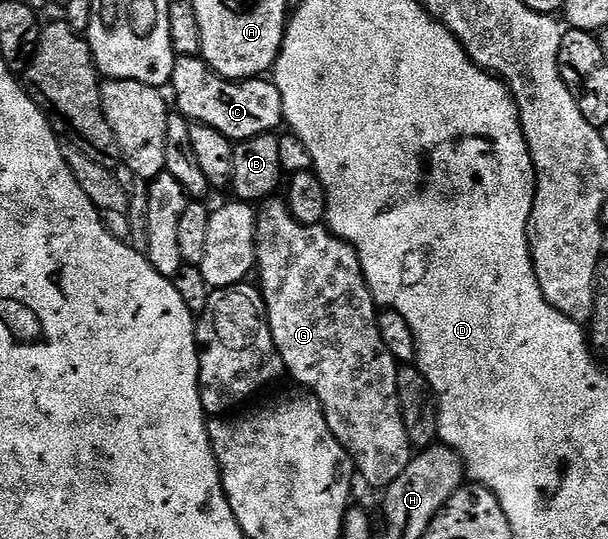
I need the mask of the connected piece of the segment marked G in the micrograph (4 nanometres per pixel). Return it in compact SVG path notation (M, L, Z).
M268 198L258 205L255 217L255 263L257 265L257 277L259 276L257 287L263 294L263 305L267 307L267 325L273 334L275 351L283 360L284 369L289 373L289 376L291 372L292 378L297 383L304 384L307 387L304 389L319 401L327 419L329 430L343 443L344 450L353 457L353 464L358 475L360 472L371 484L386 486L393 483L411 465L413 459L413 445L405 430L405 422L399 409L397 378L399 377L400 365L392 352L385 346L385 342L381 342L377 323L377 301L372 296L371 289L367 286L367 280L359 265L359 256L354 248L346 240L339 239L330 228L323 224L301 224L294 220L282 199Z

